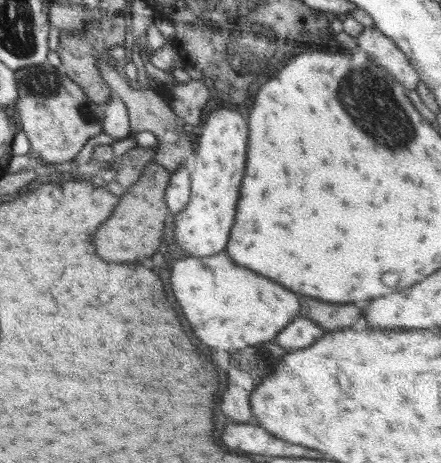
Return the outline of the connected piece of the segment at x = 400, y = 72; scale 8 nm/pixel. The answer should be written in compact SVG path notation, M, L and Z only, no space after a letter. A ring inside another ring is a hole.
M365 28L357 37L358 47L369 55L370 61L387 69L406 91L416 90L419 74L397 45L376 28Z

